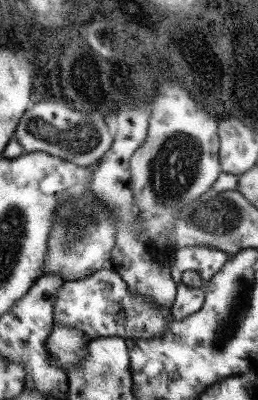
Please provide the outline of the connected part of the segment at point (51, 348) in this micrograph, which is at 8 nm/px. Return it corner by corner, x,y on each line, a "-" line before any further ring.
56,323
46,341
46,350
49,352
49,357
53,357
55,363
67,373
67,369
85,357
90,340
92,339
88,339
82,331
70,325

